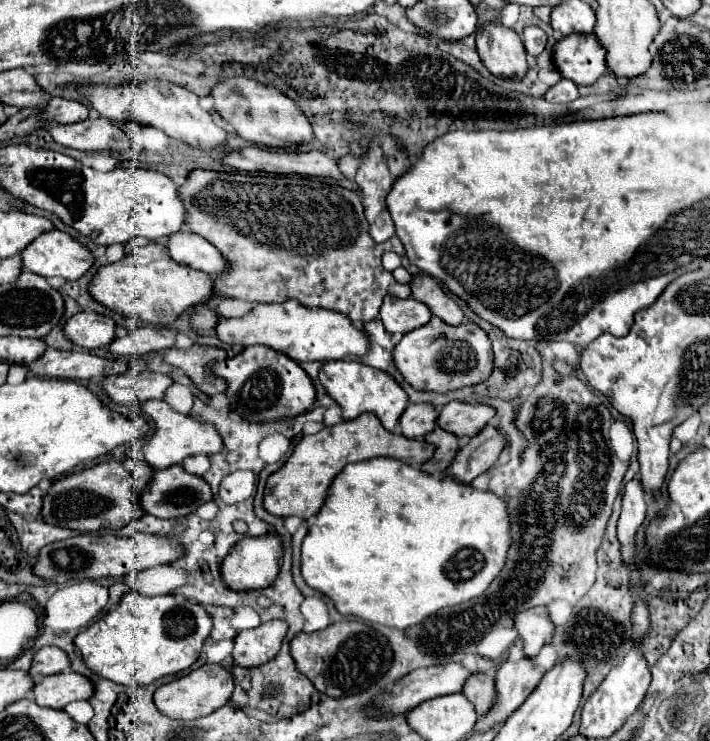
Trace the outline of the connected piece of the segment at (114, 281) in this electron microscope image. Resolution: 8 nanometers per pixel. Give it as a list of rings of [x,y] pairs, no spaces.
[[[149,242],[147,246],[135,248],[119,262],[99,268],[93,282],[89,284],[89,292],[97,302],[123,316],[135,316],[137,320],[155,326],[169,326],[185,310],[209,302],[209,298],[215,294],[213,284],[213,276],[173,262],[163,244]]]

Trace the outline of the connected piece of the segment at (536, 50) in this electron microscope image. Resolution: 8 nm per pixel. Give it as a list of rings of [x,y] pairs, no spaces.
[[[527,26],[525,32],[523,32],[523,44],[525,44],[527,54],[539,56],[545,50],[547,34],[541,28],[537,28],[537,26]]]

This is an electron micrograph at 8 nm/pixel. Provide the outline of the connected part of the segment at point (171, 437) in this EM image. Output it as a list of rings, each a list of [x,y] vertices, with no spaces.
[[[149,400],[145,404],[139,404],[139,408],[145,412],[145,416],[149,416],[155,422],[155,432],[141,450],[129,450],[131,458],[139,458],[139,460],[143,458],[145,462],[149,462],[151,468],[161,470],[161,468],[181,464],[189,456],[197,456],[197,454],[211,456],[211,454],[217,454],[223,450],[223,438],[213,424],[201,422],[201,420],[193,418],[191,414],[181,414],[163,400]]]

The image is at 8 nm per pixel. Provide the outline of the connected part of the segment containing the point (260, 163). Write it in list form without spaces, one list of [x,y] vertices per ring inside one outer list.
[[[243,148],[241,152],[225,152],[225,164],[237,170],[263,170],[273,174],[301,174],[331,180],[343,180],[337,162],[325,152],[283,152],[267,148]]]

